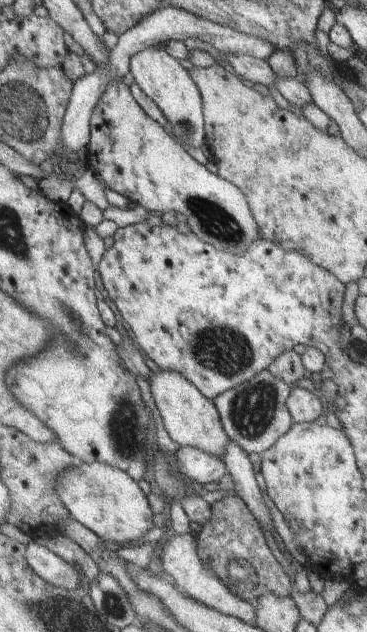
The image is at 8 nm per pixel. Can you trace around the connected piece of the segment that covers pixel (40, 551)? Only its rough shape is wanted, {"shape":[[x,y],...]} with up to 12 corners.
{"shape":[[34,541],[24,545],[28,566],[54,586],[74,590],[78,570]]}

